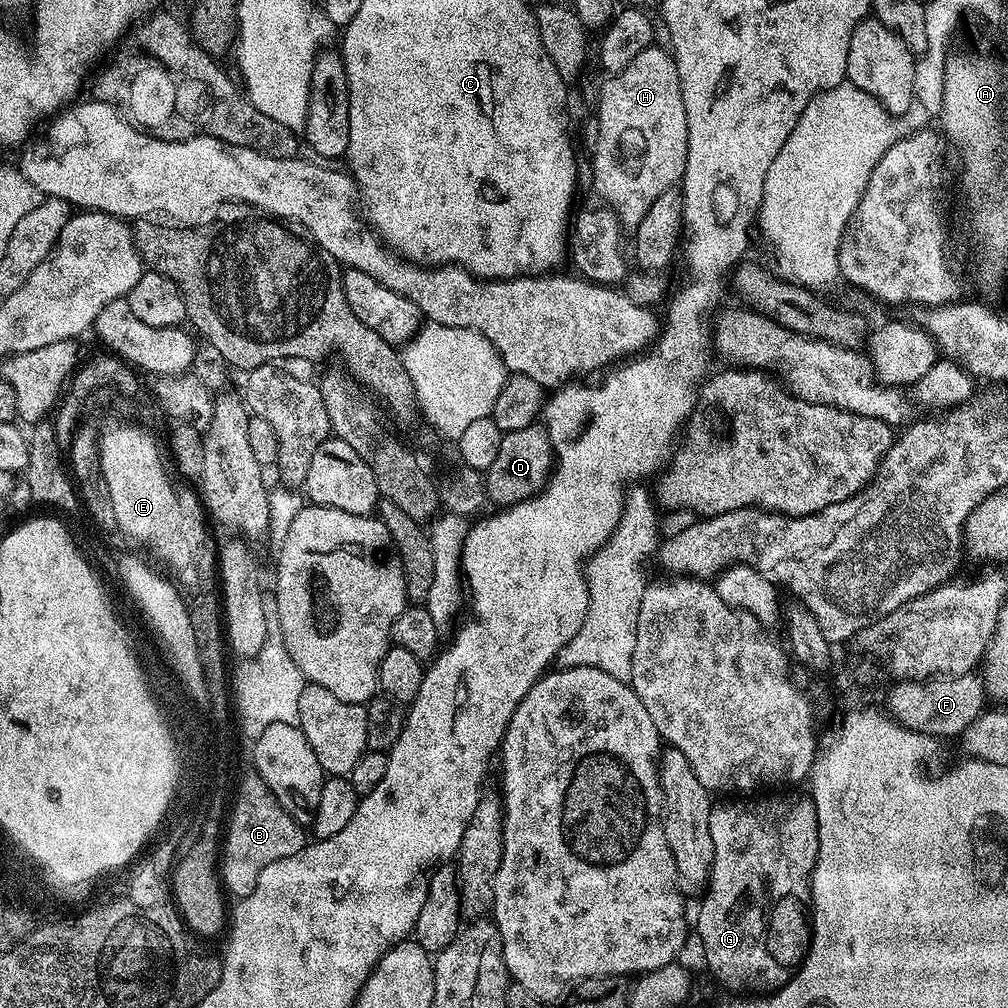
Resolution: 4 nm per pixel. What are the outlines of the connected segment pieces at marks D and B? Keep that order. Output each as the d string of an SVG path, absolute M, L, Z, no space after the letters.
M537 422L530 426L522 426L518 430L503 433L498 446L498 454L494 454L494 462L490 462L484 476L484 489L487 499L496 506L517 504L541 492L548 483L549 475L554 467L552 443L548 437L548 429Z
M249 774L241 782L240 789L235 789L234 798L235 794L236 805L234 803L231 805L230 815L226 820L226 835L222 840L222 859L218 864L218 872L222 877L223 887L228 892L232 891L233 897L239 898L251 894L258 882L258 874L262 874L262 870L266 870L270 862L278 862L278 858L290 858L290 854L298 854L298 850L304 848L306 837L304 837L305 825L280 805L278 798L274 798L270 786L266 786L266 782L262 782L260 776Z

